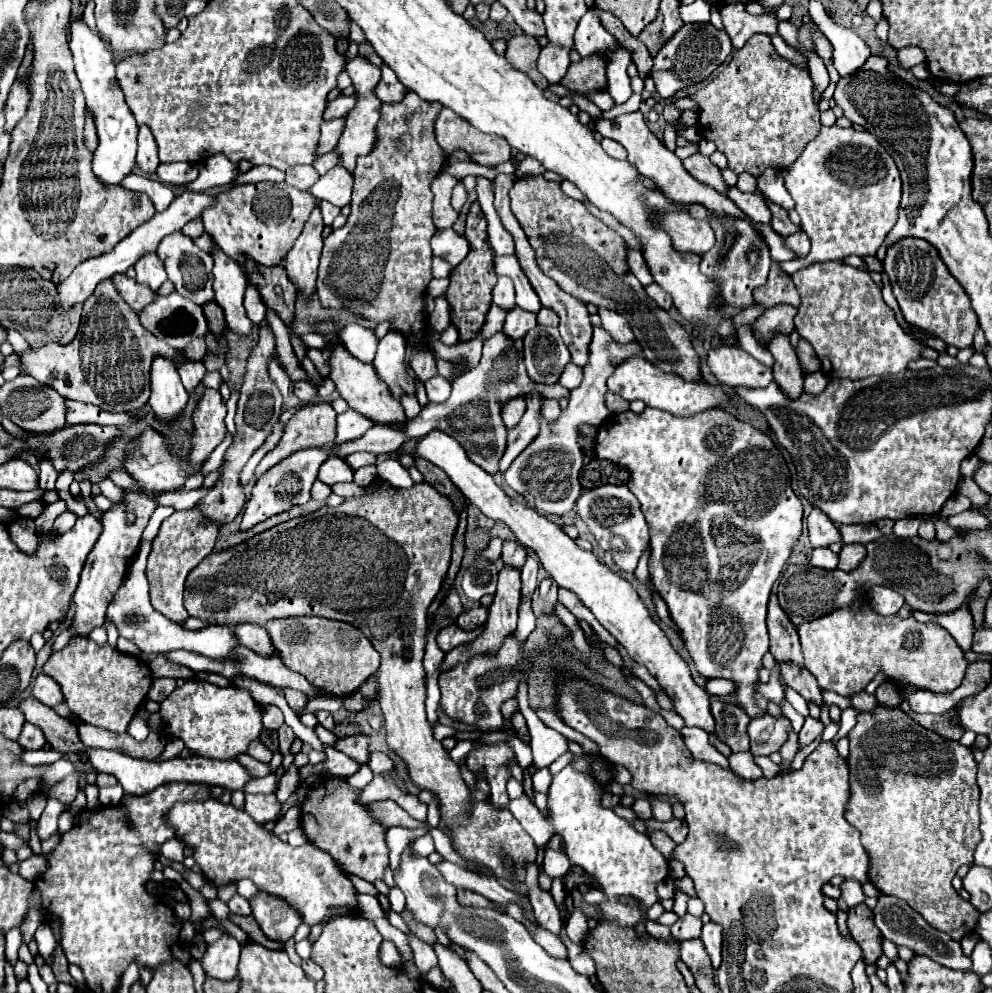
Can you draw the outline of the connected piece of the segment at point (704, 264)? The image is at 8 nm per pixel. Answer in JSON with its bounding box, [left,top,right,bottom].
[701,216,769,306]

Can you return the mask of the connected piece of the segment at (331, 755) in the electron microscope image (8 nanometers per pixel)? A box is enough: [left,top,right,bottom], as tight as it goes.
[298,746,360,787]

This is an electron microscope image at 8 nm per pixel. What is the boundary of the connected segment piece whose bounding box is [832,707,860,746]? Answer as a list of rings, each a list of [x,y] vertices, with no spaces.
[[[854,707],[847,708],[842,711],[841,713],[841,721],[840,721],[840,729],[839,732],[836,734],[835,738],[833,738],[832,742],[837,745],[838,741],[843,737],[846,736],[849,731],[856,725],[857,723],[857,716],[859,714],[859,710]]]

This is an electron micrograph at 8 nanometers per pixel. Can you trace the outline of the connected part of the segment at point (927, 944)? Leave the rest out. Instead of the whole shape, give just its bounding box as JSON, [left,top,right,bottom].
[873,896,971,970]

